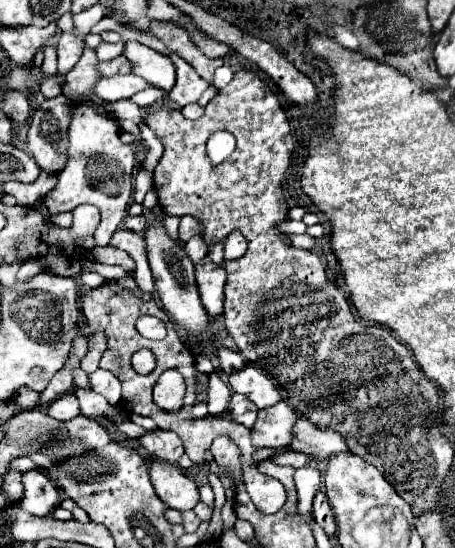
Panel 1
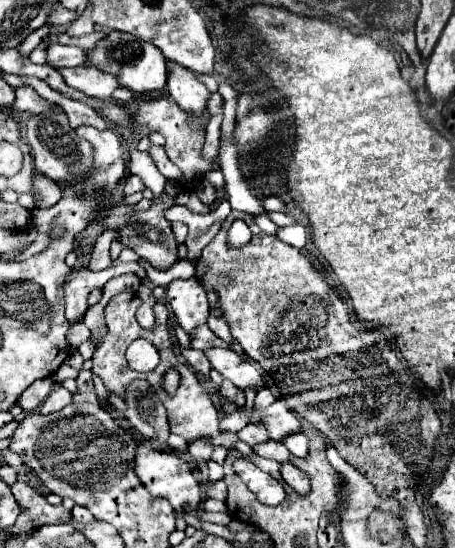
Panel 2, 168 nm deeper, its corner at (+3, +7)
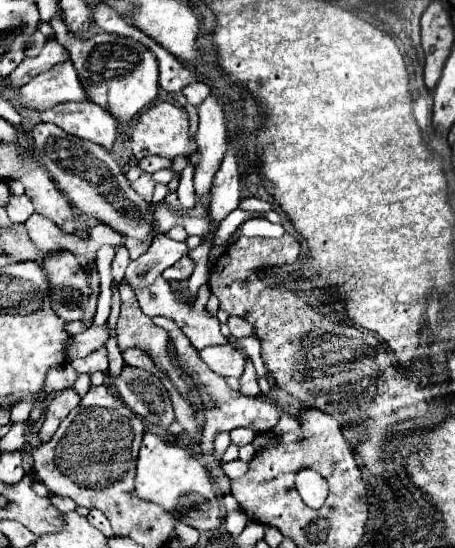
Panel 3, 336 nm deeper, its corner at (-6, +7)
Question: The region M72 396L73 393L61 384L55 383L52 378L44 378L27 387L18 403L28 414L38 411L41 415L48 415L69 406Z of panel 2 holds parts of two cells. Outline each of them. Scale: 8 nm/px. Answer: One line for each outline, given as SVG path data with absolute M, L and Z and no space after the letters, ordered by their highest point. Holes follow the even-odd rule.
M44 378L35 381L30 387L27 387L18 401L23 411L27 411L28 414L38 411L38 409L41 408L42 402L44 402L49 393L51 393L54 383L52 378Z
M54 383L51 393L47 399L42 402L41 408L38 409L39 414L48 415L52 412L62 411L62 409L69 406L72 401L73 393L68 389L62 387L59 383Z

